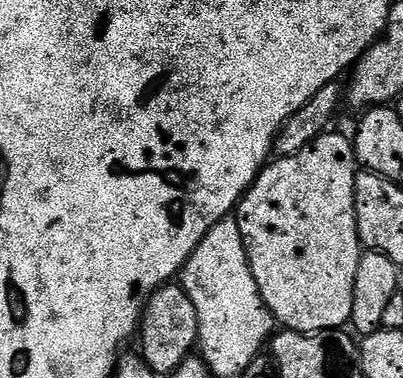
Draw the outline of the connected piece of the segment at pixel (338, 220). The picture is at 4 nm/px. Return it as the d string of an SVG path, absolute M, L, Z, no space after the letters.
M325 132L302 152L269 161L241 198L234 217L241 229L249 266L266 308L285 330L313 334L319 330L339 330L352 321L354 276L362 253L358 220L354 208L354 184L358 173L356 147L344 134Z

